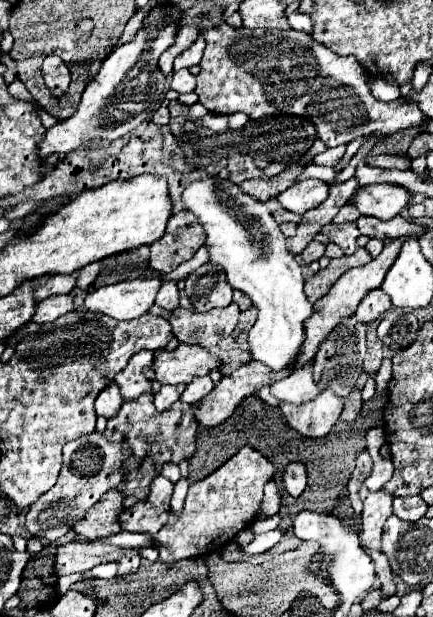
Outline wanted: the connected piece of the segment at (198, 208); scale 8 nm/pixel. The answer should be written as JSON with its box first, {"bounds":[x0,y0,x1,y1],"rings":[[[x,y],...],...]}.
{"bounds":[183,178,313,374],"rings":[[[209,178],[209,180],[201,180],[201,182],[193,182],[189,188],[185,188],[183,192],[183,202],[187,206],[189,212],[193,212],[201,226],[207,232],[207,248],[211,254],[211,262],[213,264],[221,264],[225,268],[227,274],[227,282],[245,292],[251,300],[253,306],[259,308],[259,318],[253,324],[253,328],[249,330],[249,346],[251,346],[251,354],[255,360],[267,364],[273,374],[279,372],[281,368],[293,366],[293,362],[299,356],[301,344],[305,340],[305,330],[303,330],[303,320],[311,316],[313,312],[313,304],[307,300],[307,296],[303,294],[303,276],[301,276],[301,266],[295,260],[295,256],[291,256],[287,252],[285,246],[285,236],[279,230],[279,224],[273,220],[271,212],[267,210],[267,206],[247,194],[243,194],[239,190],[239,186],[231,184],[231,182],[221,182],[219,178]]]}

